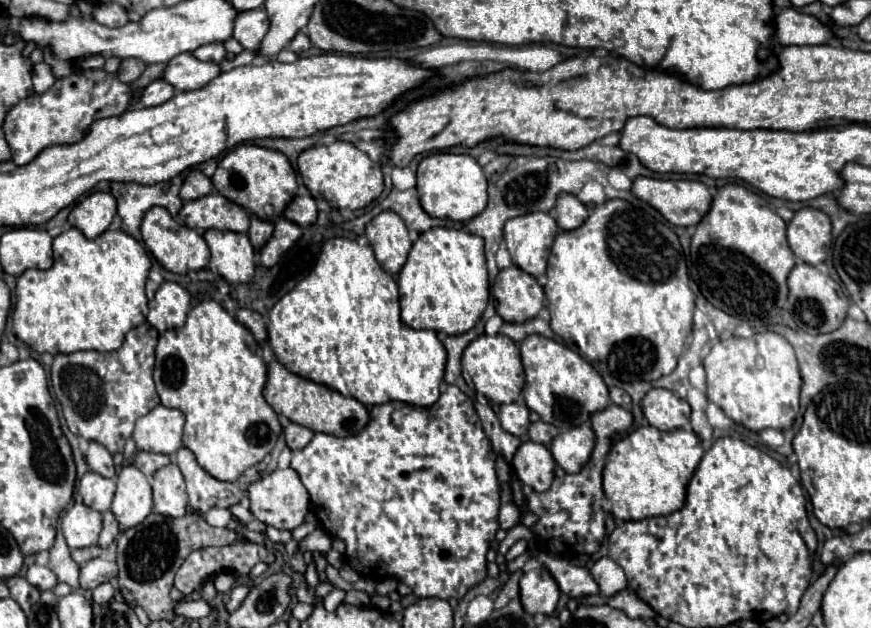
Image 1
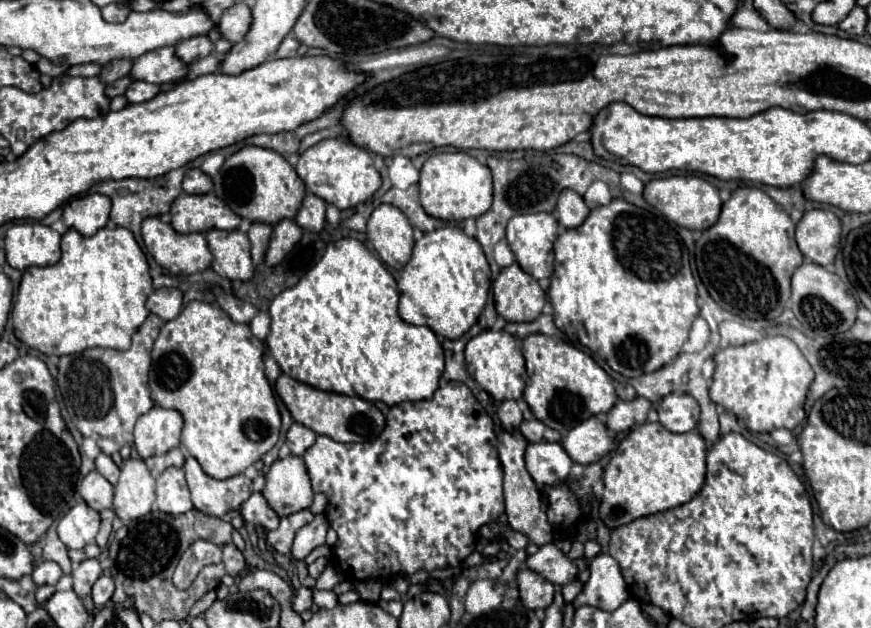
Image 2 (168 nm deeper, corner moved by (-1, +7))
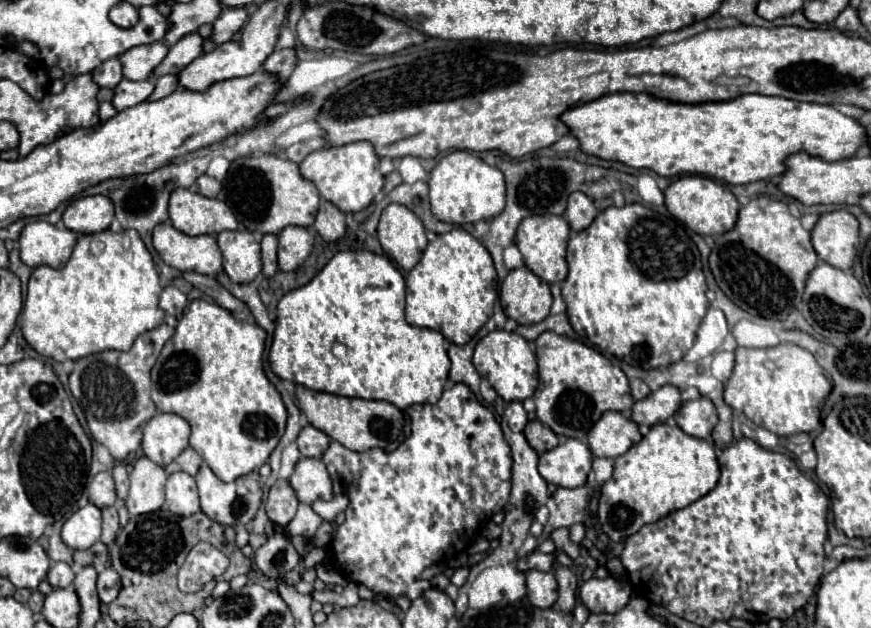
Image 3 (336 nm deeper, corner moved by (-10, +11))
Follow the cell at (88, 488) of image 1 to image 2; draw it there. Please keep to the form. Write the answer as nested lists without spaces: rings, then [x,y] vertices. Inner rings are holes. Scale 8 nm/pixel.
[[[90,471],[82,483],[78,485],[78,493],[82,499],[96,511],[110,509],[112,507],[112,497],[114,497],[114,487],[106,477],[102,477],[98,471]]]

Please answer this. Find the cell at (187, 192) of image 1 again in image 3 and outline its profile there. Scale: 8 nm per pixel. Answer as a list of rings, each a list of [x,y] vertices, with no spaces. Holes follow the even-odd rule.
[[[201,175],[201,177],[197,179],[197,189],[199,189],[199,193],[201,193],[201,195],[215,199],[215,197],[217,197],[217,193],[221,191],[221,183],[219,183],[217,179],[213,179],[213,177]]]

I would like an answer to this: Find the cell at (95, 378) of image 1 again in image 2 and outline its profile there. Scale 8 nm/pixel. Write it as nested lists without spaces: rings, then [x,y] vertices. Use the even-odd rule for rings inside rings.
[[[148,315],[142,327],[132,335],[132,347],[128,351],[94,347],[86,349],[82,355],[60,357],[56,381],[72,423],[84,437],[94,439],[106,455],[112,455],[120,451],[124,443],[130,443],[134,439],[132,431],[136,419],[154,407],[148,385],[148,371],[152,343],[156,341],[162,325],[164,321],[160,321],[160,317]]]

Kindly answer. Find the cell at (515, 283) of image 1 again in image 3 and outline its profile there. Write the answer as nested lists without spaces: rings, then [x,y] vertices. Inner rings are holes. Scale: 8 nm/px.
[[[527,267],[513,269],[501,283],[501,305],[509,319],[515,319],[519,325],[531,325],[541,323],[551,309],[551,291],[545,281],[541,281],[537,275],[533,275]]]

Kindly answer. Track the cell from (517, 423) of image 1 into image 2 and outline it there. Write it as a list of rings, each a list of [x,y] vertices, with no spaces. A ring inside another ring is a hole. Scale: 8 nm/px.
[[[514,399],[502,401],[502,405],[498,407],[498,419],[500,419],[502,427],[508,429],[508,431],[520,427],[520,423],[522,423],[522,411],[520,411],[520,407],[516,405]]]

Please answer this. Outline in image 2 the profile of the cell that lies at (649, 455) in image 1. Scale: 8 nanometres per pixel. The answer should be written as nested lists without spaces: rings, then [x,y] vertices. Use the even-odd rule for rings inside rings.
[[[660,423],[636,425],[618,445],[604,469],[604,495],[600,517],[616,529],[638,517],[654,515],[688,503],[704,485],[706,443],[698,431],[672,433]]]

